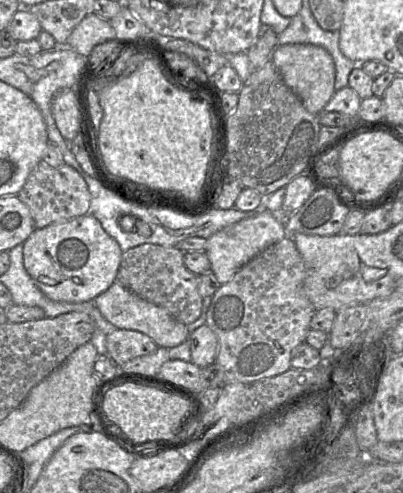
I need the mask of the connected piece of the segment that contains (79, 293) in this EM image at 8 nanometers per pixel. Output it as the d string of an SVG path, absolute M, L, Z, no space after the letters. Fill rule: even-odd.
M87 213L35 229L23 243L24 268L40 291L56 302L93 301L115 283L122 251L101 223Z

